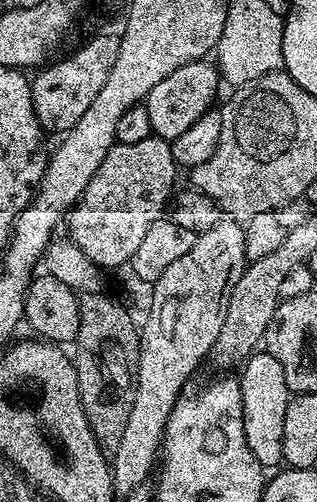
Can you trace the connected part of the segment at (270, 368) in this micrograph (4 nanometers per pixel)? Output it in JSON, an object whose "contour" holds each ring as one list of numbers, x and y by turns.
{"contour":[[265,350,256,351,247,359,237,376,241,386,241,402,243,403,243,421,245,422,245,442,249,442,249,450,253,450,253,458,264,466,283,464,281,454,281,430,285,426,285,410,293,393,285,386,285,374,281,371,281,362,273,358]]}

